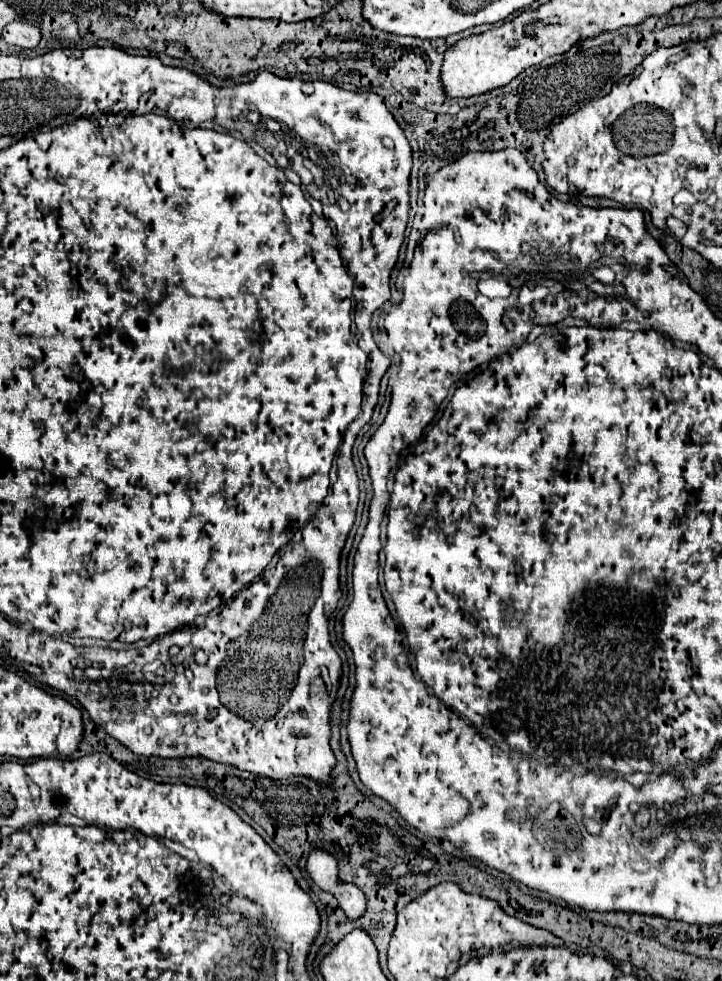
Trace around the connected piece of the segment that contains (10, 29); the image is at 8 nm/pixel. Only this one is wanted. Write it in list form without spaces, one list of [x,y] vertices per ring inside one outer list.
[[[16,21],[16,23],[6,25],[2,35],[8,43],[24,47],[24,49],[34,49],[40,43],[40,29],[26,21]]]

